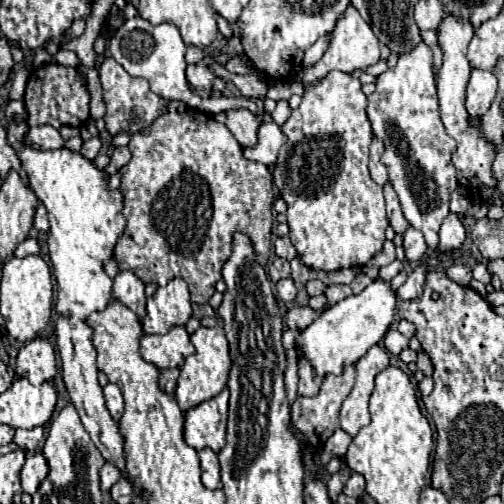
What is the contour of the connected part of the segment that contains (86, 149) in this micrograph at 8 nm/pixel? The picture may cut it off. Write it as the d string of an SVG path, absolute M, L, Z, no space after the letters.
M94 136L94 138L90 138L90 140L86 140L86 142L82 144L80 154L84 154L88 160L94 160L96 154L100 152L100 148L102 148L102 142L100 142L98 136Z

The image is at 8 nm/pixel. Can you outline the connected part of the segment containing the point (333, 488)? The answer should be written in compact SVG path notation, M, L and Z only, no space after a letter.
M342 462L342 468L340 468L336 474L332 474L332 476L328 478L326 486L328 486L328 494L330 494L330 500L332 500L332 502L336 502L338 494L342 492L342 488L344 488L346 480L350 478L350 474L352 474L352 472L350 472L348 466Z

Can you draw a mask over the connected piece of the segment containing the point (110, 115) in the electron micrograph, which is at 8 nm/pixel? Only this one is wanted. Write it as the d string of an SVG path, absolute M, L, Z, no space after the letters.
M106 58L98 72L102 80L102 90L104 90L104 102L106 102L104 122L110 134L120 134L120 132L134 134L136 130L144 130L146 126L150 126L160 114L166 112L168 102L158 94L154 94L148 88L148 82L144 82L142 78L130 76L114 58Z

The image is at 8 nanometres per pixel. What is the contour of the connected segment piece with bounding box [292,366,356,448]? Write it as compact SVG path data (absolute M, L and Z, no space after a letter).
M348 366L348 370L344 370L344 374L340 374L340 376L330 374L328 378L324 378L320 394L316 398L300 398L298 396L296 402L292 404L292 422L306 436L310 446L314 446L314 448L324 446L324 442L340 426L338 424L338 412L340 412L344 398L350 394L350 390L354 386L354 378L356 378L356 370L354 370L354 366Z

